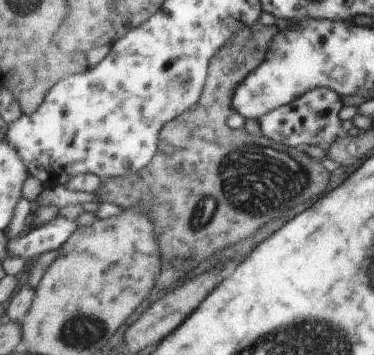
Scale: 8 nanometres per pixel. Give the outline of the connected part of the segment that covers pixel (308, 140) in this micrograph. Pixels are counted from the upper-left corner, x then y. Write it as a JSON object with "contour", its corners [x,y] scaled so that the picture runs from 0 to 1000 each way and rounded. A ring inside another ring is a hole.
{"contour":[[[837,245],[810,273],[709,321],[687,341],[706,380],[738,400],[799,417],[834,408],[877,417],[906,389],[925,383],[925,369],[914,366],[914,338],[909,338],[909,310],[920,287],[920,276],[896,254],[877,245]]]}

